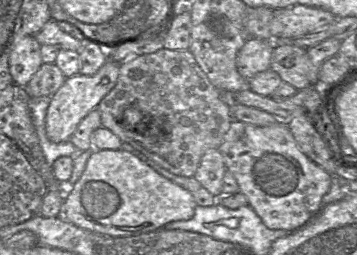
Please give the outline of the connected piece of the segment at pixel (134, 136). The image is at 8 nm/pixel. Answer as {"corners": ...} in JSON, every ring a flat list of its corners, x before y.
{"corners":[[161,48,156,52,130,57,120,63,114,88,98,106,102,126,129,143,145,156,175,175,193,177,203,155,209,149,219,149,232,120,231,108,200,68,194,55,187,50]]}

